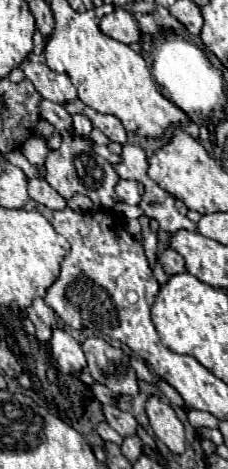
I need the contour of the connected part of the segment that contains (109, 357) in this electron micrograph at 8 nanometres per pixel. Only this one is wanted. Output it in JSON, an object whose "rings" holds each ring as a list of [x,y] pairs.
{"rings":[[[99,337],[87,339],[81,347],[87,357],[89,373],[95,381],[115,391],[115,395],[137,393],[137,377],[121,349],[111,347]]]}

